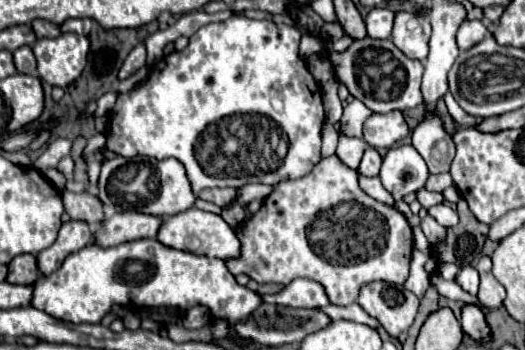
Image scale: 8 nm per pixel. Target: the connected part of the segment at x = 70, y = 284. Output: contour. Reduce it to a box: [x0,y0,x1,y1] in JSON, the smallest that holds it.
[34,240,260,324]

